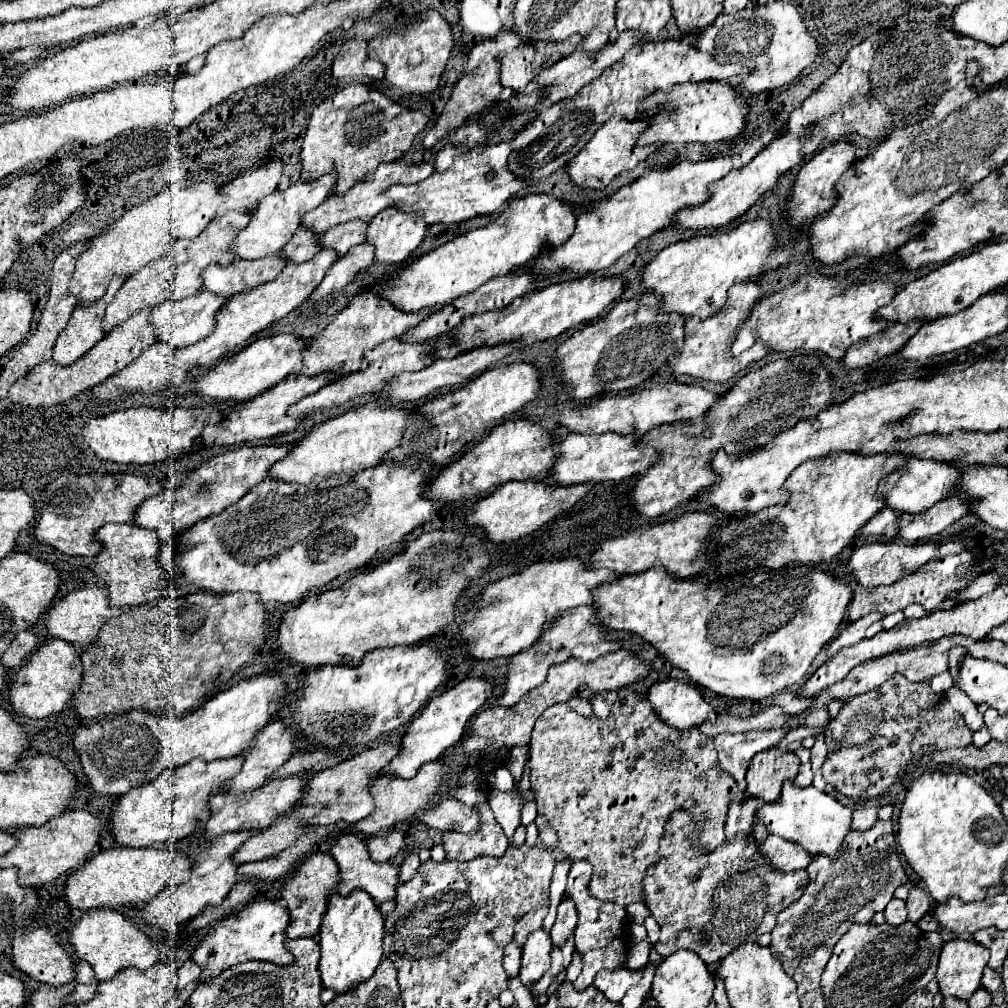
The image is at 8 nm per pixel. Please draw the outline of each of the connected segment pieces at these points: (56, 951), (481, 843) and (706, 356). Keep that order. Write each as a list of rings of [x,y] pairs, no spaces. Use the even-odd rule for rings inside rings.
[[[32,927],[32,929],[20,929],[12,935],[12,961],[14,967],[28,973],[30,977],[34,977],[40,983],[46,985],[66,985],[70,981],[74,981],[76,973],[74,973],[74,959],[72,953],[68,951],[68,947],[60,941],[58,933],[46,929],[46,927]]]
[[[480,799],[476,803],[480,807],[480,815],[484,815],[484,827],[480,831],[472,833],[456,833],[446,831],[444,835],[444,849],[450,859],[454,861],[468,861],[474,857],[498,857],[504,855],[508,843],[508,837],[504,835],[502,827],[496,823],[488,801]]]
[[[748,281],[748,283],[738,283],[732,287],[732,291],[728,291],[728,303],[724,305],[724,311],[710,315],[708,319],[698,319],[698,317],[690,317],[686,321],[686,337],[684,337],[684,351],[676,357],[670,359],[670,367],[676,373],[684,373],[684,375],[692,375],[692,377],[700,377],[706,381],[716,381],[716,383],[724,383],[732,377],[736,377],[736,373],[748,369],[750,365],[762,361],[762,357],[768,355],[768,345],[756,341],[754,347],[750,347],[746,353],[742,353],[738,359],[730,353],[730,347],[736,339],[736,329],[748,319],[748,315],[752,313],[754,305],[762,299],[762,287],[756,281]]]

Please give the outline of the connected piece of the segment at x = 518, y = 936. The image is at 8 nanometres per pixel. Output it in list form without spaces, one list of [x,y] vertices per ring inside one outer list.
[[[540,907],[540,911],[528,911],[528,915],[520,917],[518,923],[516,923],[516,927],[514,927],[514,939],[512,939],[512,941],[514,941],[518,947],[522,947],[522,945],[526,943],[528,933],[542,925],[546,913],[548,913],[548,907]]]

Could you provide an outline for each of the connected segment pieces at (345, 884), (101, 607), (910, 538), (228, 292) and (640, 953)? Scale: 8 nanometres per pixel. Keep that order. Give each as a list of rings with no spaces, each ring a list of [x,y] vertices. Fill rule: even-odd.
[[[354,833],[340,835],[334,841],[334,845],[330,847],[330,855],[334,857],[334,861],[338,863],[338,869],[340,869],[340,879],[342,881],[340,881],[338,893],[342,897],[350,895],[356,889],[366,891],[374,899],[376,905],[382,905],[384,901],[396,897],[396,887],[398,887],[398,881],[400,881],[400,869],[394,863],[374,863],[370,859],[366,843],[360,837],[356,837]]]
[[[84,587],[84,589],[74,589],[70,591],[66,597],[58,599],[50,611],[46,613],[46,627],[48,627],[48,635],[54,639],[64,639],[68,643],[74,643],[80,649],[90,647],[96,637],[98,631],[102,629],[102,625],[112,619],[118,617],[120,609],[110,607],[108,605],[108,591],[106,587]]]
[[[948,497],[934,507],[922,511],[922,513],[904,513],[900,517],[900,537],[908,543],[930,539],[932,535],[944,531],[952,523],[966,517],[972,509],[970,501],[964,501],[960,497]]]
[[[280,255],[256,259],[256,261],[236,261],[228,267],[210,265],[202,275],[202,289],[224,299],[234,297],[236,293],[246,293],[262,283],[276,279],[276,275],[284,269],[284,261]]]
[[[642,941],[642,943],[638,943],[638,945],[632,945],[632,949],[630,949],[630,957],[628,957],[626,967],[628,967],[630,971],[636,971],[636,969],[644,967],[644,965],[648,963],[650,947],[652,947],[652,943],[650,943],[650,941]]]

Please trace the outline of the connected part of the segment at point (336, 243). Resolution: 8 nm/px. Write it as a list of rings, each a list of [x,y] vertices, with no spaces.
[[[356,219],[352,223],[342,223],[340,227],[332,227],[318,239],[320,249],[332,249],[338,255],[344,255],[350,247],[364,243],[364,227],[366,223]]]

